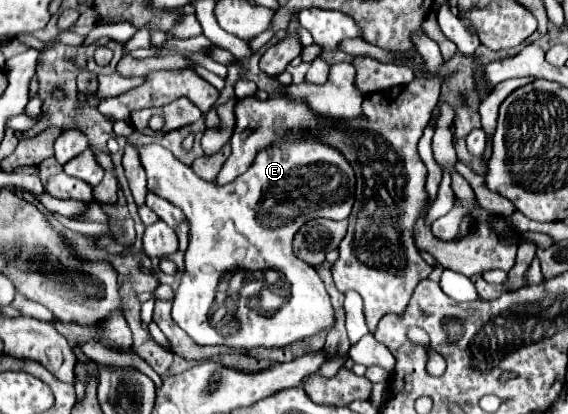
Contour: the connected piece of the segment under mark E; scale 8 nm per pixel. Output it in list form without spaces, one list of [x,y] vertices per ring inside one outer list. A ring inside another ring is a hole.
[[[299,132],[293,136],[287,134],[281,142],[261,150],[245,174],[225,185],[197,178],[189,166],[181,164],[167,148],[159,144],[141,146],[139,156],[147,172],[147,188],[181,208],[189,221],[190,240],[185,252],[185,272],[175,292],[173,320],[197,344],[227,344],[243,348],[285,346],[295,340],[309,338],[319,330],[329,332],[333,328],[335,318],[325,284],[319,274],[311,270],[311,266],[293,254],[291,242],[297,230],[309,220],[345,220],[349,216],[355,198],[355,172],[339,150],[323,144],[313,132]],[[269,286],[289,286],[289,296],[283,310],[263,316],[257,312],[257,304],[261,290]]]

